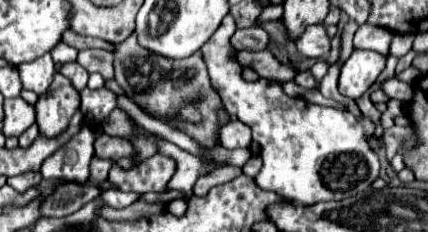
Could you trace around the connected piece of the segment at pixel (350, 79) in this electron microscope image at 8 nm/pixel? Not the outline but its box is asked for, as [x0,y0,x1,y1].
[338,51,384,101]

